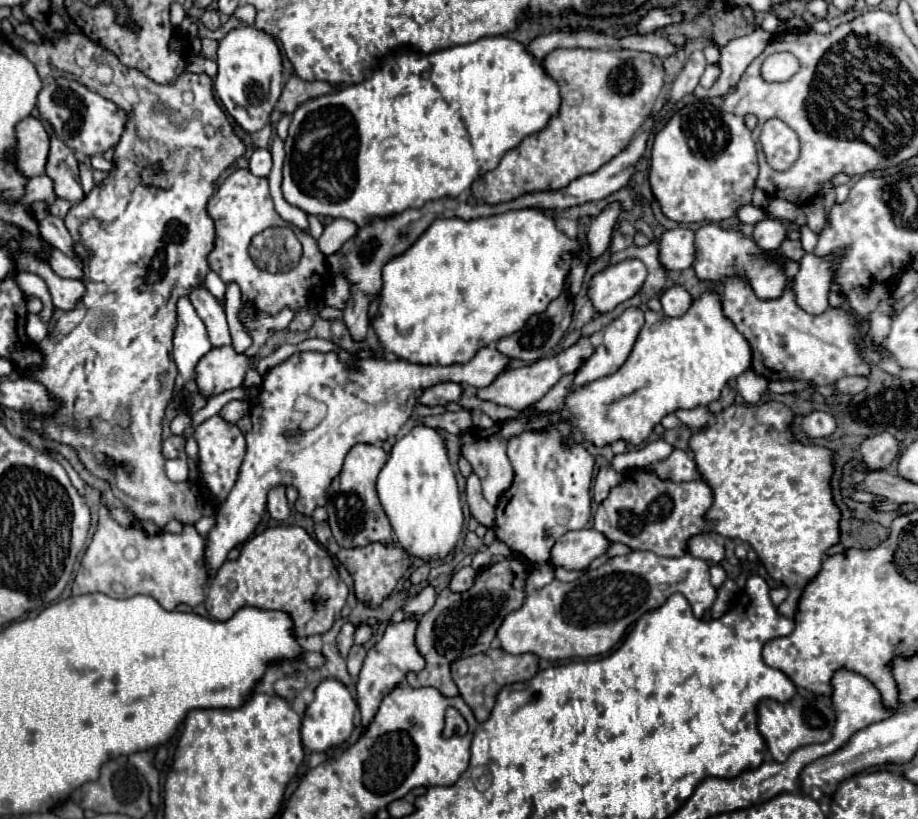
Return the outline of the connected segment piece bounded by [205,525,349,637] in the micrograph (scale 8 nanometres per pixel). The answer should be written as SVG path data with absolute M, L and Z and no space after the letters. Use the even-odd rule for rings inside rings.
M275 525L265 529L263 533L249 539L237 561L225 561L209 585L205 607L211 617L225 621L235 615L243 605L259 607L259 609L277 609L287 611L295 621L295 635L309 637L315 633L325 633L331 629L337 613L343 609L347 601L347 585L341 581L335 565L331 567L331 575L325 579L317 579L311 575L311 563L333 563L325 547L321 547L303 527L297 525ZM234 581L235 591L229 591L227 585Z

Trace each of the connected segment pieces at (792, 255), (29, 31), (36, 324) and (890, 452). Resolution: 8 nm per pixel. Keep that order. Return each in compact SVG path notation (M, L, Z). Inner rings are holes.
M789 239L779 247L779 251L781 251L783 257L787 257L787 259L797 259L797 261L805 255L805 249L801 247L801 241L789 241Z
M19 23L19 25L15 27L15 33L17 33L19 37L27 39L27 41L33 41L33 43L41 43L41 41L43 41L41 35L39 35L39 31L33 27L33 23Z
M37 315L27 317L27 335L29 335L29 339L39 343L41 339L45 339L47 333L49 333L49 325L45 321L41 321L41 317L37 317Z
M889 433L867 437L861 443L861 455L869 469L883 469L899 455L899 441Z

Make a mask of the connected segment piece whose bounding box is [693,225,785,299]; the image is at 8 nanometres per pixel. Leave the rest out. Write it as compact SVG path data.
M703 225L695 231L695 261L693 269L699 279L721 281L725 275L745 275L759 299L777 299L785 291L785 275L779 263L765 263L761 257L763 249L743 233L725 231L717 225Z

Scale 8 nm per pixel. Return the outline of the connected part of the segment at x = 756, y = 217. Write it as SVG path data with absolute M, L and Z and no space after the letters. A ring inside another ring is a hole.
M745 205L745 207L741 207L739 209L739 215L737 215L743 223L751 223L751 225L755 225L755 223L759 223L759 221L763 221L763 219L767 219L769 215L763 211L763 209L759 209L759 207L753 207L753 205Z

